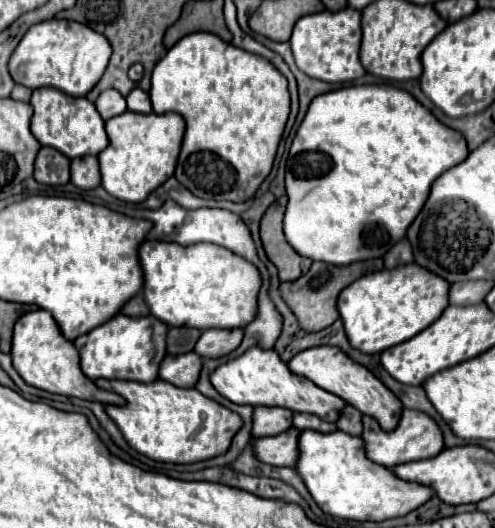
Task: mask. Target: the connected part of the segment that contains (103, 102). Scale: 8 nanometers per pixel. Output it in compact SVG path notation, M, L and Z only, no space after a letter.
M104 90L96 100L96 108L102 120L110 120L112 116L126 112L126 100L118 90Z

